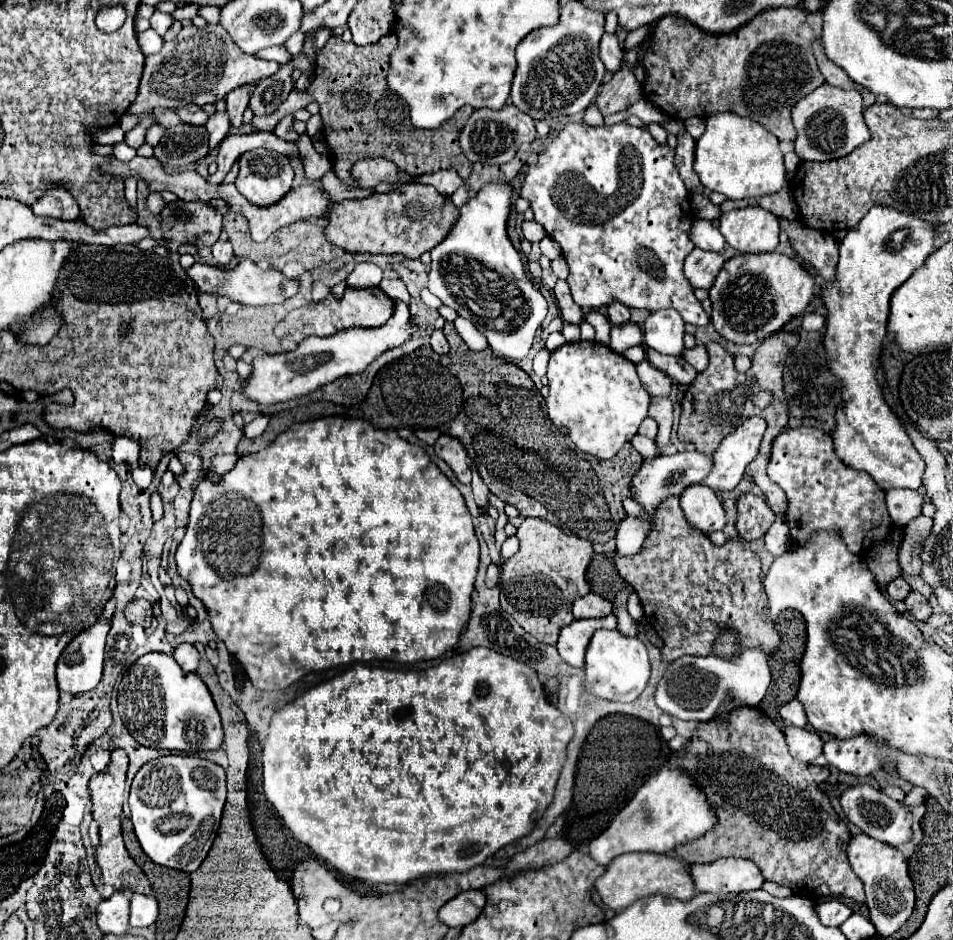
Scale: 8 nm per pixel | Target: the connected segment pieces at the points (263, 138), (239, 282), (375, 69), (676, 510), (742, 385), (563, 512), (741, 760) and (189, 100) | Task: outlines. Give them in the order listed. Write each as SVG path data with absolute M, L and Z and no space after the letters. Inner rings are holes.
M231 133L227 135L221 145L219 145L219 155L217 155L217 163L219 163L219 169L217 173L209 175L207 181L209 183L221 183L223 177L229 173L229 169L233 167L235 159L249 151L249 149L257 149L257 147L263 147L263 149L273 149L273 151L279 151L287 157L299 157L299 151L295 145L287 145L287 141L281 141L279 137L275 137L273 133L249 133L249 135L241 135L241 133Z
M243 259L239 261L235 267L231 269L223 269L223 267L215 267L215 265L205 265L205 263L195 263L187 275L197 283L197 287L205 293L213 293L217 297L227 297L235 303L241 305L273 305L273 303L283 303L285 299L293 297L297 293L297 283L293 279L283 277L279 271L269 269L263 271L261 267L257 267L253 261Z
M391 33L377 41L375 45L359 47L355 43L345 43L341 37L331 37L327 45L317 53L317 65L313 71L313 81L303 91L293 91L285 103L281 103L271 115L253 117L253 125L261 131L271 131L281 119L293 115L297 109L309 103L319 105L319 115L323 119L323 137L331 151L333 171L349 189L359 189L353 179L351 169L355 161L385 157L391 159L399 169L409 175L435 173L437 169L455 167L461 179L471 173L471 161L463 157L457 137L463 123L469 119L473 109L467 105L455 113L455 125L445 125L445 131L423 131L415 129L405 113L405 105L387 87L387 71L391 67L391 53L397 45L397 35Z
M667 497L655 509L651 529L641 551L633 557L613 557L619 575L635 589L641 599L645 617L651 617L651 625L663 639L665 647L661 649L665 661L675 661L683 655L701 655L701 649L711 649L715 637L723 627L733 627L741 633L745 647L763 645L773 653L779 645L779 635L773 623L767 621L767 595L761 583L761 563L759 555L749 549L741 539L729 539L725 545L713 545L707 535L699 533L687 519L679 505L679 497Z
M779 331L771 337L767 337L759 349L755 351L753 357L753 365L747 373L737 373L733 367L733 359L731 355L719 345L707 345L709 351L709 369L705 369L703 373L697 375L697 379L689 385L683 403L681 403L681 423L679 423L679 441L681 443L695 443L697 451L703 453L713 453L721 439L735 427L739 425L739 421L759 415L767 421L767 431L763 435L761 441L761 451L755 457L755 461L751 461L751 465L747 467L747 475L753 477L753 481L759 485L759 489L765 493L765 499L769 501L771 509L777 515L783 515L785 509L785 493L779 485L775 485L769 475L767 475L767 463L769 463L769 453L771 453L771 443L773 439L787 427L787 397L783 393L783 367L785 367L785 359L791 353L791 349L799 343L799 335L797 333L789 333L789 331ZM761 389L769 389L773 393L773 405L767 409L757 409L751 403L751 395L755 395Z
M445 323L443 333L451 345L447 355L437 355L425 345L419 347L419 351L385 365L377 373L365 401L355 407L313 401L311 405L277 413L271 417L261 437L241 437L237 455L251 455L267 447L293 423L325 415L365 417L377 427L391 429L437 429L463 443L491 493L503 503L517 507L523 517L549 521L565 533L591 543L607 543L613 539L619 521L627 515L623 501L633 497L631 481L637 475L643 457L631 443L625 443L623 449L607 461L579 453L569 443L567 435L555 429L547 417L543 395L521 367L493 355L491 349L471 351L453 323Z
M741 707L729 715L727 723L701 723L679 757L679 765L693 773L693 779L711 799L719 821L715 829L705 837L699 837L699 841L677 847L677 857L689 865L711 863L721 857L745 857L759 865L765 881L785 885L799 897L825 899L841 895L851 897L857 903L865 903L863 883L847 861L847 847L851 841L849 827L839 819L827 795L819 791L819 783L829 777L829 769L795 759L787 749L783 731L767 715L763 715L761 709Z
M205 25L205 27L183 27L179 37L165 43L157 55L145 59L145 69L137 93L137 101L133 101L127 113L141 115L149 113L155 107L163 109L181 109L187 105L207 105L215 101L223 101L229 91L255 85L265 77L271 77L279 69L279 63L259 59L257 55L243 53L227 31L221 25Z

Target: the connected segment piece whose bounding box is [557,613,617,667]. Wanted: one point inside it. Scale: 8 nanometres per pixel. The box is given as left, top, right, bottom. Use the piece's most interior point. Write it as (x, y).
(573, 640)

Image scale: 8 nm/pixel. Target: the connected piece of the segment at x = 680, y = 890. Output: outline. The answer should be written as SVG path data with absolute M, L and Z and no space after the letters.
M625 853L615 857L605 869L605 873L599 877L599 881L595 881L595 891L601 895L603 903L613 911L623 911L637 899L655 893L675 897L679 901L687 901L695 895L695 887L687 865L675 857L655 853Z

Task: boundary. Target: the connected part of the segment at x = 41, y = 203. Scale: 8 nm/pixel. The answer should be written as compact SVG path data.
M49 189L47 197L41 197L31 207L33 213L55 217L55 219L77 219L79 217L79 205L75 205L75 199L69 193L63 193L63 189Z

